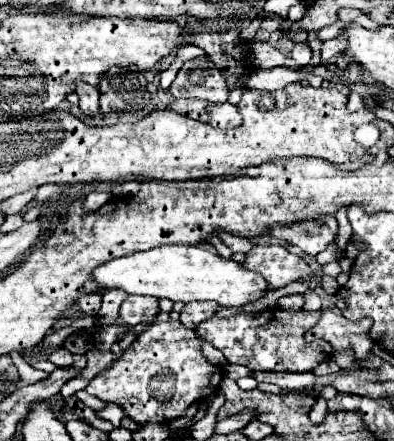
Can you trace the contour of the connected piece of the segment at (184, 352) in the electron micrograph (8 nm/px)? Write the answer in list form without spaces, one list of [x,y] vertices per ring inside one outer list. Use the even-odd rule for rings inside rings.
[[[155,321],[137,337],[121,359],[91,379],[87,393],[123,407],[125,415],[129,415],[137,425],[145,425],[149,421],[169,423],[183,415],[191,403],[207,399],[219,391],[223,381],[221,367],[205,359],[201,343],[203,341],[195,335],[195,331],[183,327],[181,321]]]

